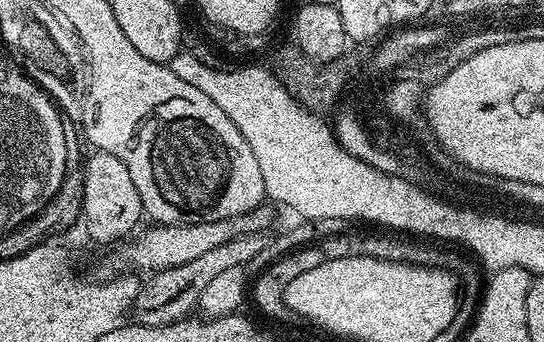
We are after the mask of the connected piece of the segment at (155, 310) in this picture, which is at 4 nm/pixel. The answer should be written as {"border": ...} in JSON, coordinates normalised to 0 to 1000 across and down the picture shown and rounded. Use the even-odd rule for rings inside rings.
{"border":[[[460,681],[454,693],[432,693],[406,722],[392,722],[392,734],[366,749],[364,757],[353,757],[349,769],[279,795],[272,807],[278,813],[256,833],[256,860],[248,865],[244,895],[246,936],[257,950],[309,950],[349,930],[366,889],[369,851],[377,851],[382,827],[392,827],[399,804],[421,792],[421,781],[452,781],[458,757],[465,757],[472,734],[485,728],[491,708],[489,690]]]}

